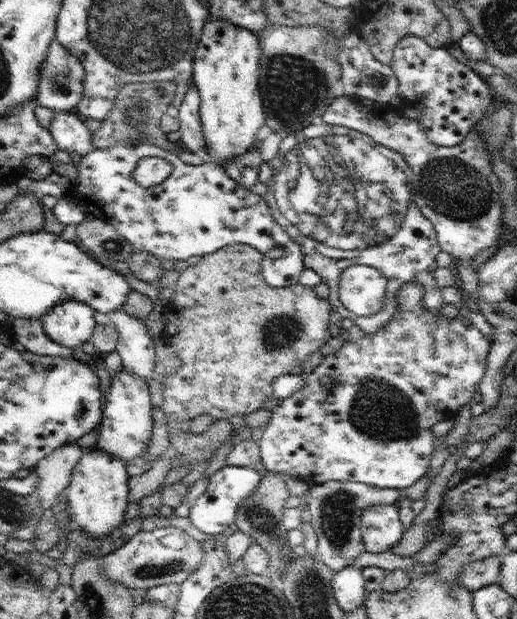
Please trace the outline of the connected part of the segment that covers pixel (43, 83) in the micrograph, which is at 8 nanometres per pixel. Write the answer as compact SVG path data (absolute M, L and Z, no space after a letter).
M53 36L51 46L47 50L46 58L41 63L38 71L38 87L34 94L34 102L37 105L54 109L56 111L69 111L79 104L84 93L84 68L83 63L75 55L72 55L57 36Z

